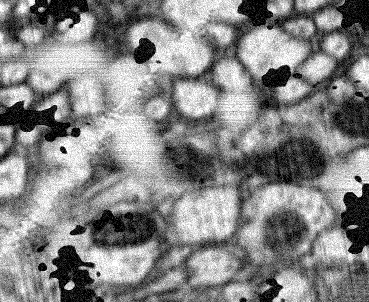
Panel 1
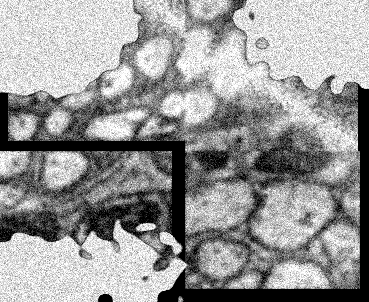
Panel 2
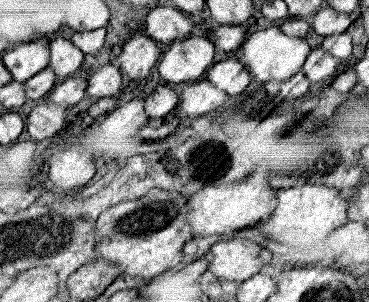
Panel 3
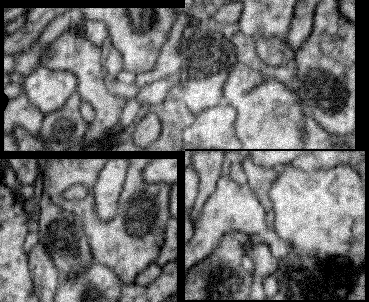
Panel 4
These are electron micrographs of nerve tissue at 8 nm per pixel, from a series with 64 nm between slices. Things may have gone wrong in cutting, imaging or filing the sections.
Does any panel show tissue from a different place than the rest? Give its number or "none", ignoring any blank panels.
4

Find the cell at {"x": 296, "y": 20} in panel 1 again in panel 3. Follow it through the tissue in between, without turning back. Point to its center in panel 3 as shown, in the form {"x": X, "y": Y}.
{"x": 295, "y": 27}

